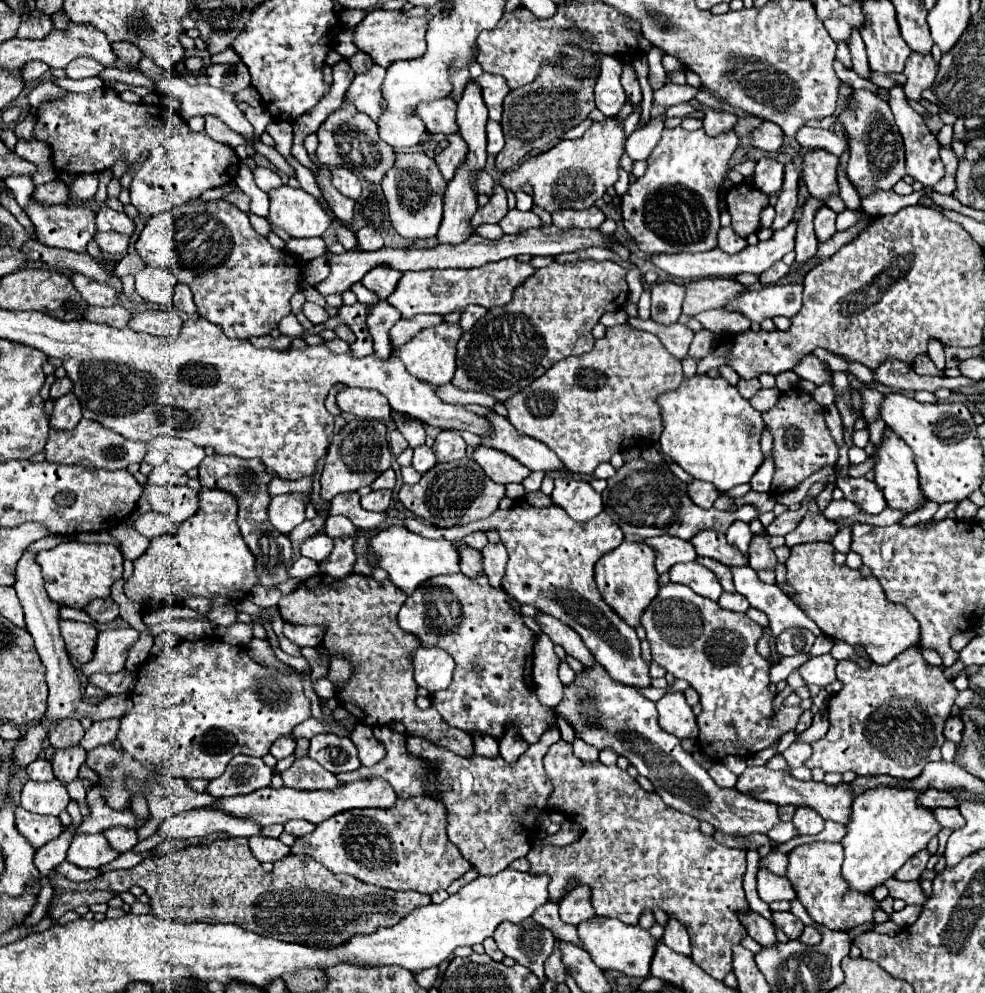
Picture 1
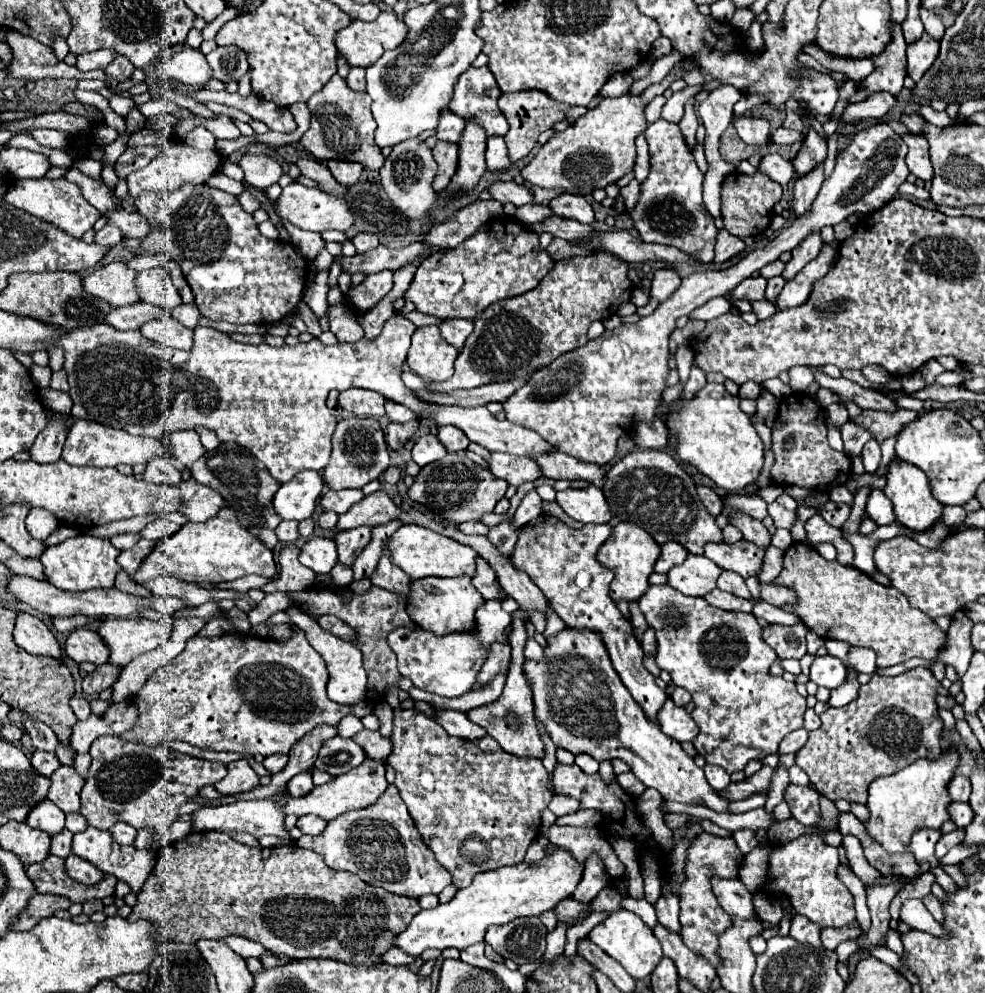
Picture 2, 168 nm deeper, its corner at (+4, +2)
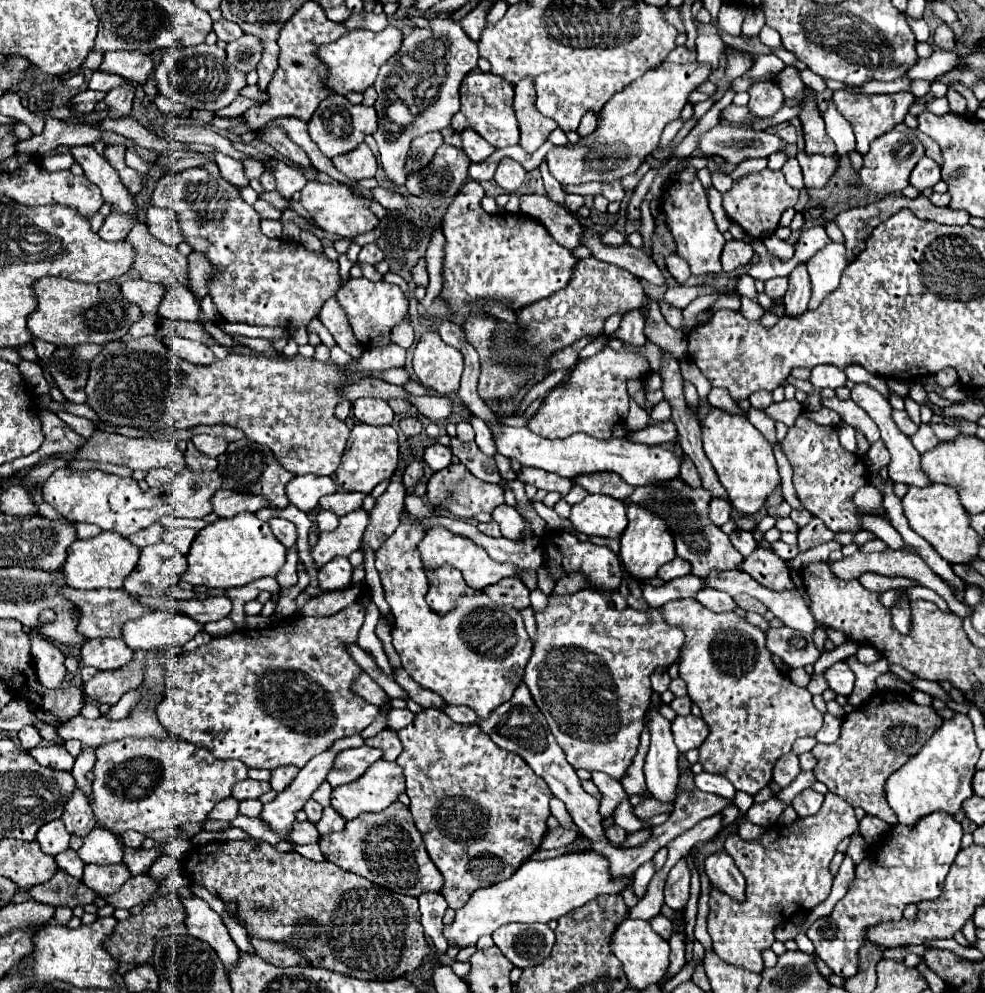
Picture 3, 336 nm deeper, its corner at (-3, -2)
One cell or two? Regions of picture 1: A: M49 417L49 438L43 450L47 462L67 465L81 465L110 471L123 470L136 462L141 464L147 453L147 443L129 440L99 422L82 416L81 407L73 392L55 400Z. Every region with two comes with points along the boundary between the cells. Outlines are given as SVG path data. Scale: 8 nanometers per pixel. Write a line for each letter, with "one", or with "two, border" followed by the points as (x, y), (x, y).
A: two, border (83, 417), (71, 429), (50, 429)

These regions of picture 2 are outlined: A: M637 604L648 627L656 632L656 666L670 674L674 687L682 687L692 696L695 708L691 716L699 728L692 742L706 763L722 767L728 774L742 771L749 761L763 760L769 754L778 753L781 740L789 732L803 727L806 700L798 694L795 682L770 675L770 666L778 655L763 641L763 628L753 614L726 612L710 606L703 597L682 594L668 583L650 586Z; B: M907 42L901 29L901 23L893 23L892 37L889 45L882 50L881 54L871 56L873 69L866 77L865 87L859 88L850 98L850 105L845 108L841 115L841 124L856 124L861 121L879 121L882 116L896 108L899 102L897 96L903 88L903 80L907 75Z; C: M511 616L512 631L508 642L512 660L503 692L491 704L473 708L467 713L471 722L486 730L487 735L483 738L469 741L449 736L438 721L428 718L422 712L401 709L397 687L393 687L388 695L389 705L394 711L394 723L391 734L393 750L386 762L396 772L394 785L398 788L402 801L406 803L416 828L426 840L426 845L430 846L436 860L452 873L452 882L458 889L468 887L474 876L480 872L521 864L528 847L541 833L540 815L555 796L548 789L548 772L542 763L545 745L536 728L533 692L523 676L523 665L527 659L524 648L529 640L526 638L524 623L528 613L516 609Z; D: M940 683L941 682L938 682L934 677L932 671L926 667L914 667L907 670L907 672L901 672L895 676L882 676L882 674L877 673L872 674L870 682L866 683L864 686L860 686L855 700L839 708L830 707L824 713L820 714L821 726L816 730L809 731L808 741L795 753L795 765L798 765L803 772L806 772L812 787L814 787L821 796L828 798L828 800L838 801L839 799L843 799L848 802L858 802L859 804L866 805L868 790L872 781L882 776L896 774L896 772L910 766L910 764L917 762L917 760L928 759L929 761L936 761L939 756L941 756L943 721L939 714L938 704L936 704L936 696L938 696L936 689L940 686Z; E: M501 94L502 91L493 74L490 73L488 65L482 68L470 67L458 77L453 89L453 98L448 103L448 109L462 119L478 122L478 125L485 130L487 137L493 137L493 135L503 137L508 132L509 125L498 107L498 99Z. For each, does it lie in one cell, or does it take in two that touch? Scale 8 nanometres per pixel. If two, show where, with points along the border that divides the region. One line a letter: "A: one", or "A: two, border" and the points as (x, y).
A: one
B: two, border (896, 97), (889, 91), (878, 90), (873, 91), (859, 101), (850, 103)
C: two, border (486, 735), (489, 735), (508, 753), (512, 753), (515, 756), (532, 756), (541, 759)
D: one
E: one

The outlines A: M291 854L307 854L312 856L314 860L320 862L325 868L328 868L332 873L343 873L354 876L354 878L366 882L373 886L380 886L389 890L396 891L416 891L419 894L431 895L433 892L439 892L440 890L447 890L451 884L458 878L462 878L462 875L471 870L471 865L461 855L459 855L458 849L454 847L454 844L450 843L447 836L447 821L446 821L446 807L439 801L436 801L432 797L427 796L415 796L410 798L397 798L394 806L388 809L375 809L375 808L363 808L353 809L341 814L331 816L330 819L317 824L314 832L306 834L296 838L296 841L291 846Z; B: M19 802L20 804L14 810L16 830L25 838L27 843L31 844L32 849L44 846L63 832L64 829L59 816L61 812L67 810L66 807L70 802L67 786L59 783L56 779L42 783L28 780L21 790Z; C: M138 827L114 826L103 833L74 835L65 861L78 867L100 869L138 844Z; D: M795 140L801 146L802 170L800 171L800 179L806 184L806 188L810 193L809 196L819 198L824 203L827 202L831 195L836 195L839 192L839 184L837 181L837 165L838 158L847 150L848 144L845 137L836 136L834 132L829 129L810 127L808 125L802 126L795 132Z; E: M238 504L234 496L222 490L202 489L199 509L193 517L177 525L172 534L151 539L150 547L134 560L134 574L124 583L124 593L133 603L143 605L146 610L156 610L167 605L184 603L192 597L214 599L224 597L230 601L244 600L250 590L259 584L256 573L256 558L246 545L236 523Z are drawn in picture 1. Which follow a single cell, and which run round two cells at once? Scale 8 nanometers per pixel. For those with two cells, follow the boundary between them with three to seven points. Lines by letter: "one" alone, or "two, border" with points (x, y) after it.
A: one
B: two, border (18, 805), (21, 805), (28, 811), (41, 815), (56, 815), (58, 817)
C: two, border (103, 833), (108, 843), (119, 854)
D: two, border (804, 152), (813, 148), (822, 148), (838, 157)
E: one

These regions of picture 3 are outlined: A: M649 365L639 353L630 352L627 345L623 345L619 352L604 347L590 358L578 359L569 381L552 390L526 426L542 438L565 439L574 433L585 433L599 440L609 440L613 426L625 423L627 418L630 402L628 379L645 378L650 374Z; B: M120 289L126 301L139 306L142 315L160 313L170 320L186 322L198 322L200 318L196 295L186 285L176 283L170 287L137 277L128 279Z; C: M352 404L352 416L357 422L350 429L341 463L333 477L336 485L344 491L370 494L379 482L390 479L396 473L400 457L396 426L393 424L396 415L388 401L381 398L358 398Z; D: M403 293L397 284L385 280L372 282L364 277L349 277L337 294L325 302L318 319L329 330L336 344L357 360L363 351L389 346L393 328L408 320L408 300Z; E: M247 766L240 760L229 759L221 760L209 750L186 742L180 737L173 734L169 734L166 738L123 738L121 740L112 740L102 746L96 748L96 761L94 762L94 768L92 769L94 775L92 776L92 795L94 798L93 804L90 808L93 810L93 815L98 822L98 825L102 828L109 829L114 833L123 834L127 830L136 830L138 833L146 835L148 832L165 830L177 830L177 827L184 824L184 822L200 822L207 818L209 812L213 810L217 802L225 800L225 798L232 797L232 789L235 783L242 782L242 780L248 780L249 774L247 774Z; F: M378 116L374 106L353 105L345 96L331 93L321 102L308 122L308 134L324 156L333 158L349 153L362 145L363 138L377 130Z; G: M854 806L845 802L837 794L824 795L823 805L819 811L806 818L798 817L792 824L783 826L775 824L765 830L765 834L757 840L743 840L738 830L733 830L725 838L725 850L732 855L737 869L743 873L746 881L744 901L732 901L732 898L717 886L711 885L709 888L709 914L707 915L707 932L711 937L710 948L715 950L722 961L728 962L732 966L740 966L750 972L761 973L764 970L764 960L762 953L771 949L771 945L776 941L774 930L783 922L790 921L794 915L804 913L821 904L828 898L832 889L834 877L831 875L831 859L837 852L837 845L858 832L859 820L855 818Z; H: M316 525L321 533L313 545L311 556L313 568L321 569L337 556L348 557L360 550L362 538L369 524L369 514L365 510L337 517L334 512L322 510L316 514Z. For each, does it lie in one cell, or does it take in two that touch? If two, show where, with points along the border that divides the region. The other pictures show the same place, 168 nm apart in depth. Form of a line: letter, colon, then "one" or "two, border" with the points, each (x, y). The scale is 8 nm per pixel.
A: one
B: two, border (170, 287), (159, 302), (158, 312)
C: two, border (357, 422), (371, 425), (393, 425)
D: two, border (334, 297), (344, 311), (346, 320), (352, 330), (352, 335), (363, 350)
E: one
F: one
G: one
H: two, border (339, 517), (334, 529), (321, 531)

